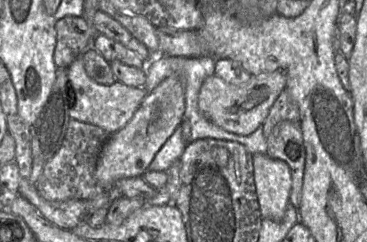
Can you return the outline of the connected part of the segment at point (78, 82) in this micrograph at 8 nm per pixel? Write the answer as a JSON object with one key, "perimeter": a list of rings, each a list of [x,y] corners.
{"perimeter":[[[80,55],[79,57],[77,57],[75,59],[75,61],[71,64],[71,66],[68,68],[68,83],[72,87],[72,90],[73,90],[73,93],[74,93],[74,95],[72,97],[71,96],[71,92],[70,92],[70,97],[69,97],[69,116],[70,116],[70,118],[74,119],[74,120],[81,121],[81,122],[85,122],[85,123],[90,123],[90,124],[96,125],[96,126],[101,127],[102,129],[106,130],[110,134],[113,134],[116,131],[120,130],[121,128],[123,128],[131,120],[131,118],[134,116],[135,112],[141,106],[143,100],[145,99],[145,97],[148,94],[148,92],[146,91],[146,89],[143,88],[143,87],[129,87],[129,86],[126,86],[126,85],[120,83],[120,82],[118,82],[118,81],[116,81],[112,85],[100,85],[100,84],[98,84],[97,82],[95,82],[94,80],[92,80],[87,75],[87,73],[85,71],[84,63],[83,63],[82,55]]]}

